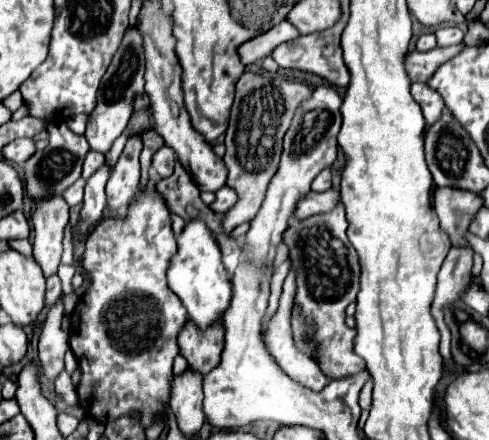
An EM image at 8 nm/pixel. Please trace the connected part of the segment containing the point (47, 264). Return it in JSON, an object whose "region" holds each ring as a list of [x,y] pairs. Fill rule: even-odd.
{"region":[[[55,196],[55,200],[43,200],[43,204],[33,204],[31,220],[35,228],[33,258],[43,274],[51,276],[61,262],[61,240],[69,222],[69,206],[61,196]]]}

